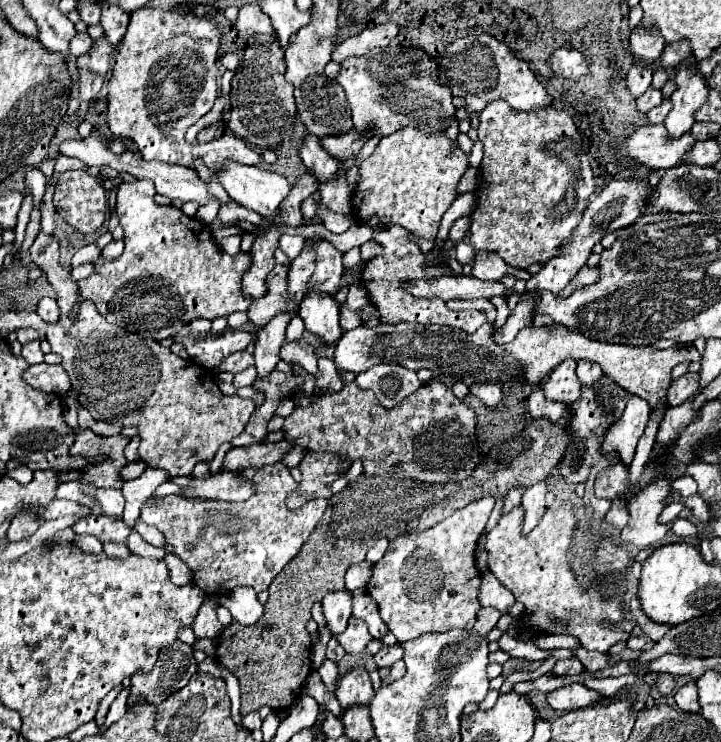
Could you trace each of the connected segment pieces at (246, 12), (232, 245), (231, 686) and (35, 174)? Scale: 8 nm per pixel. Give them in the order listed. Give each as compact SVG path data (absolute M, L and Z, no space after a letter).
M244 4L238 12L238 20L236 20L236 28L238 32L246 34L246 36L256 36L256 34L274 34L274 28L268 20L268 14L260 12L258 4Z
M233 235L223 238L220 242L220 248L223 252L230 255L236 255L240 253L241 235Z
M222 663L218 664L218 668L226 682L227 694L231 700L232 719L236 724L242 724L242 716L240 714L241 695L239 681Z
M30 168L24 176L24 186L30 190L32 194L32 202L34 202L34 208L36 210L42 210L42 198L44 198L44 192L46 192L46 180L44 180L44 174L40 168Z

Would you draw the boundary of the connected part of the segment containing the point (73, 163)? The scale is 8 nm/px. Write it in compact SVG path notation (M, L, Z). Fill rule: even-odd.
M58 154L58 156L56 156L56 166L54 166L54 178L52 178L52 182L56 182L56 176L58 176L60 172L76 170L76 168L86 170L86 166L77 158L68 158L68 156L64 156L64 154Z

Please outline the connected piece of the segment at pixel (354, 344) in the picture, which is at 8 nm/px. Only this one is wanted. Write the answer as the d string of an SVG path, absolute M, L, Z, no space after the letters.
M482 304L480 310L486 310L488 322L480 326L478 332L466 334L462 330L448 330L444 326L424 326L424 324L384 324L378 316L378 326L370 328L366 324L344 332L340 338L340 344L336 346L334 362L338 370L350 370L350 372L364 372L376 364L384 362L396 362L410 370L422 370L430 368L434 374L442 376L456 376L464 384L472 386L478 382L496 382L502 384L504 380L512 378L520 382L528 382L532 386L540 384L556 364L574 358L578 360L590 360L602 366L604 374L616 384L620 384L630 394L636 394L644 400L648 400L650 408L658 404L658 400L666 400L666 388L670 386L670 372L676 364L691 361L701 362L702 356L692 344L678 344L668 350L656 350L652 346L622 346L622 344L606 344L588 340L578 332L572 332L560 324L542 324L532 328L524 328L516 340L508 344L496 344L492 342L492 334L496 334L494 318L496 310L492 304Z

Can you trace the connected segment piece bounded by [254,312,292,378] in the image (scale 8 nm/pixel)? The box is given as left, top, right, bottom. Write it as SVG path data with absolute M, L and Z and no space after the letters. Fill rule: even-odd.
M280 312L264 328L260 328L258 332L260 338L254 344L254 368L258 372L258 378L270 376L274 366L278 364L280 360L278 352L284 342L284 332L286 332L290 318L292 316L288 312Z

